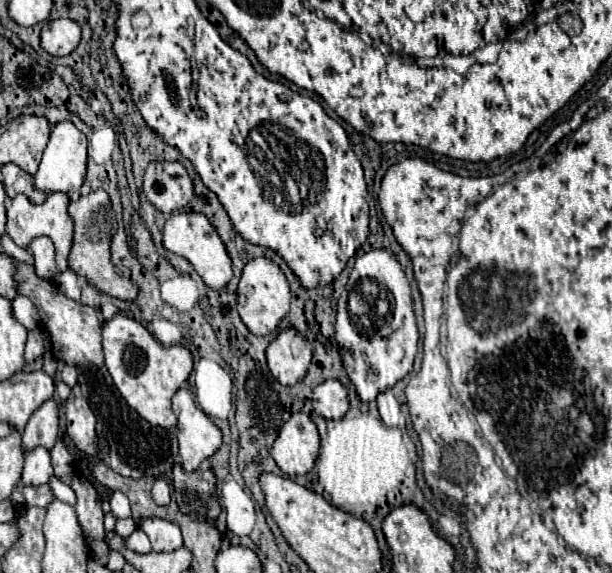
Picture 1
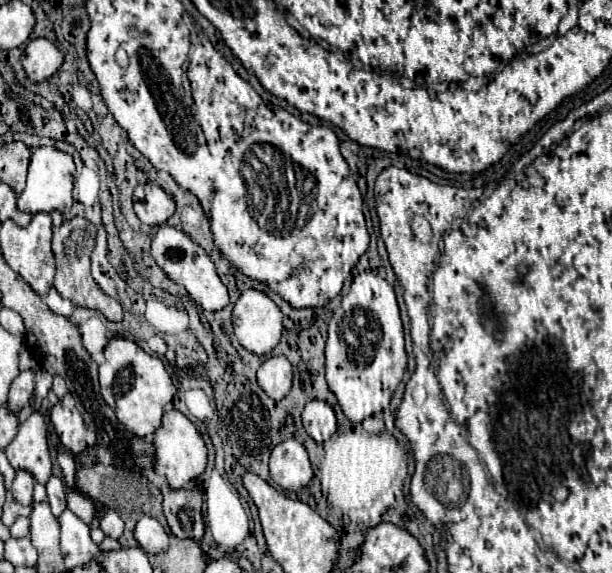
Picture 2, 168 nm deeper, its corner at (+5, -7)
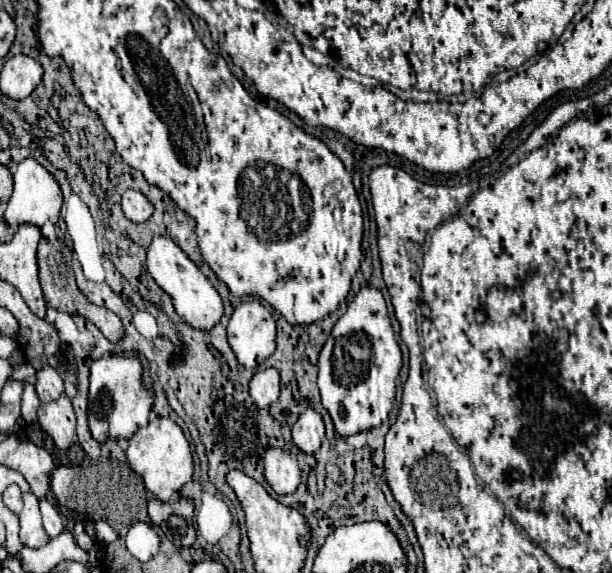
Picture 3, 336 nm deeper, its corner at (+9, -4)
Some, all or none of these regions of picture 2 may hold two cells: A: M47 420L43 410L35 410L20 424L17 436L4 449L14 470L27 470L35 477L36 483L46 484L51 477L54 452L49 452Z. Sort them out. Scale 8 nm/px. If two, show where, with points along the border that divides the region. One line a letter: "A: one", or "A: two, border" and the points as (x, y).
A: one

